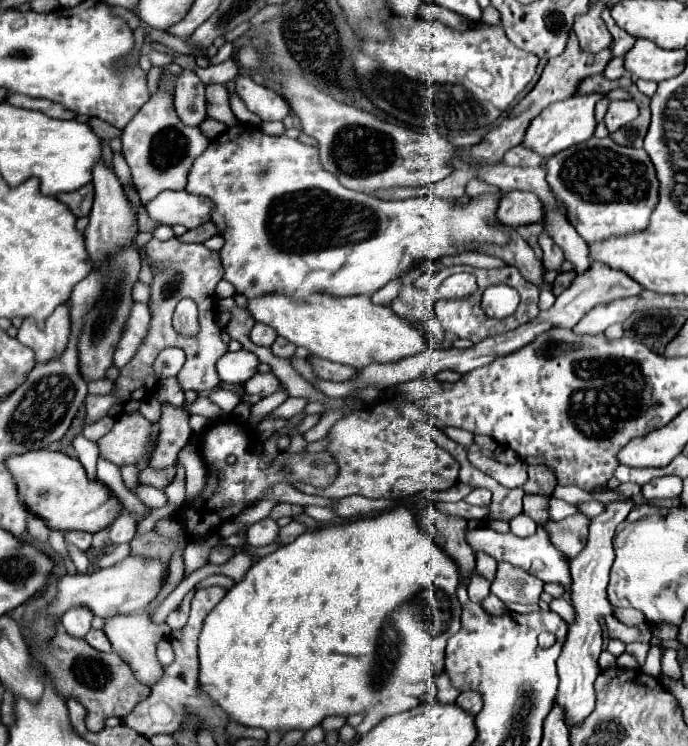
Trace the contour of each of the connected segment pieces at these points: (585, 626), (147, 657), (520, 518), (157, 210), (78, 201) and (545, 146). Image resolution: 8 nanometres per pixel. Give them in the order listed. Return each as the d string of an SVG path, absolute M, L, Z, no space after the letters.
M618 500L608 502L606 510L592 518L590 522L590 534L584 550L570 562L572 572L572 586L570 596L572 604L576 608L576 624L570 624L568 638L564 642L564 650L558 658L558 676L560 686L556 694L556 704L564 710L564 722L566 726L580 726L588 718L588 714L594 710L596 694L594 694L594 680L598 678L601 668L598 664L600 652L602 652L602 628L600 620L602 616L612 614L612 606L606 602L606 586L608 586L608 572L614 562L614 550L612 550L612 536L620 522L626 520L630 510L634 508L634 500Z
M132 612L132 614L116 614L108 620L104 620L102 630L104 630L106 638L110 638L110 644L112 644L114 652L120 658L124 658L124 662L128 662L128 666L132 668L136 678L140 678L140 682L152 686L160 678L162 664L156 658L156 644L162 638L168 638L168 634L170 634L168 624L156 624L144 612Z
M518 514L510 522L510 532L516 534L516 536L520 536L520 538L526 538L526 536L532 536L536 532L536 524L526 514Z
M164 190L154 200L144 204L148 216L158 224L182 224L188 230L210 220L212 202L206 198L188 194L186 190Z
M92 184L82 186L76 192L66 192L66 194L58 194L60 202L64 202L78 218L80 216L88 216L90 208L92 208L92 198L94 198L94 190Z
M590 94L590 96L572 96L562 102L554 102L552 106L544 108L542 114L538 114L532 124L528 126L522 146L540 154L542 158L548 158L552 154L558 154L574 144L580 144L588 138L592 138L596 120L594 120L594 106L602 98L602 94Z

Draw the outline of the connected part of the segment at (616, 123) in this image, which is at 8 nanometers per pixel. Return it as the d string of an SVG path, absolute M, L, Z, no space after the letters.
M614 100L608 106L604 122L606 122L606 128L610 132L614 132L614 130L622 128L624 124L632 122L636 116L638 116L638 106L632 100Z

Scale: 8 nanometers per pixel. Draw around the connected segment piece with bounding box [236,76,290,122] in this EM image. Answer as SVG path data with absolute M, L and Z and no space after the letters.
M242 76L236 80L236 94L240 94L248 110L260 116L264 122L282 120L290 112L288 104L284 102L284 98L280 98L280 94L276 94L266 86L254 84L254 80L248 76Z

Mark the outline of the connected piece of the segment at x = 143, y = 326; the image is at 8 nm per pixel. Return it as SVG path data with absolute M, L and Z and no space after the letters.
M134 302L132 314L128 318L128 326L126 326L126 330L116 346L116 352L114 352L116 368L124 368L136 356L142 340L148 336L148 330L150 330L148 306Z

